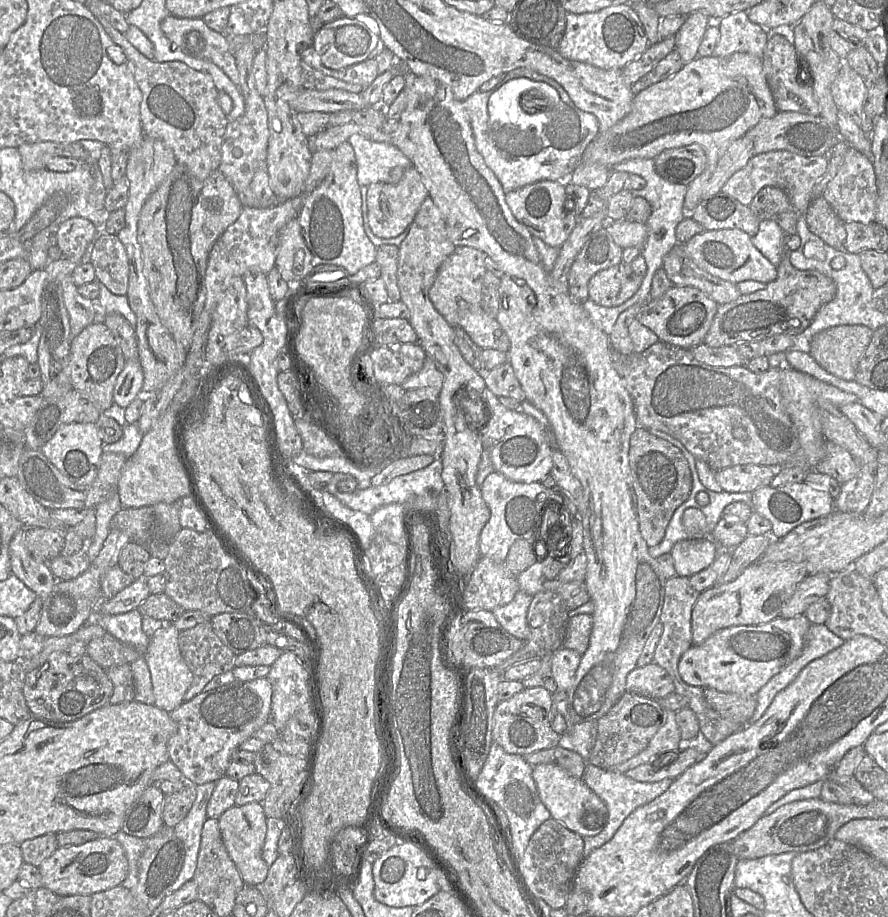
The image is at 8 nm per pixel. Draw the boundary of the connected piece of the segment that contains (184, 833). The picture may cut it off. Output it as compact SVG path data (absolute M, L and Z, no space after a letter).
M215 782L195 787L196 797L186 817L174 827L176 837L185 849L183 867L172 886L172 892L179 889L194 876L200 849L201 833L207 819L206 807L215 788Z

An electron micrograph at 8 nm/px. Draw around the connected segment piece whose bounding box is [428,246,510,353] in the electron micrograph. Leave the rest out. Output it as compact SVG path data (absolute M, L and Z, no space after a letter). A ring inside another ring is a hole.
M456 247L443 262L428 295L437 311L452 327L462 328L481 349L507 353L510 342L496 318L490 317L481 306L482 284L487 269L484 252L472 247Z

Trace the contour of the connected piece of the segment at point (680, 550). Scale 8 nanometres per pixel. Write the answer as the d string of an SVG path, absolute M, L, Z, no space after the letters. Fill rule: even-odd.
M690 538L677 542L670 554L673 557L676 575L690 577L708 568L721 550L711 538Z

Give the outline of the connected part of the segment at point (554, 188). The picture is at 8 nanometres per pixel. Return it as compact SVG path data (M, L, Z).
M541 180L520 189L505 193L505 200L514 217L532 236L540 238L548 246L560 249L576 227L579 218L571 207L564 181Z

